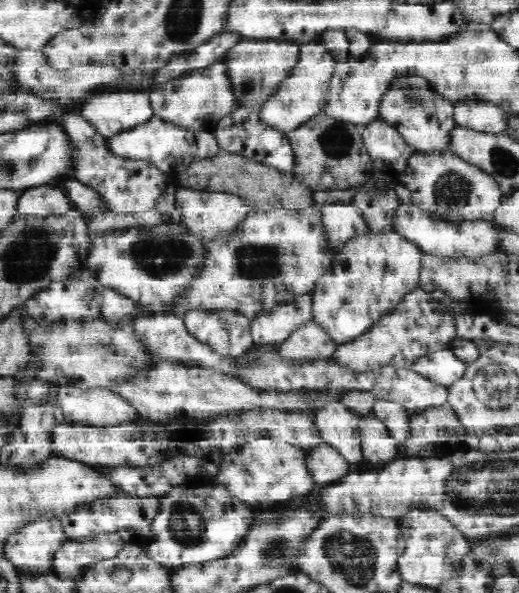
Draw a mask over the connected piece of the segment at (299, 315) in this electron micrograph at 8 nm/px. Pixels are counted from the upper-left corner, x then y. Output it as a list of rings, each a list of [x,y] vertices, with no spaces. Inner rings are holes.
[[[302,294],[296,296],[292,302],[286,302],[282,306],[272,308],[270,312],[260,312],[251,321],[250,332],[252,333],[255,344],[271,344],[284,342],[292,332],[298,330],[300,326],[306,324],[312,318],[312,294]]]

